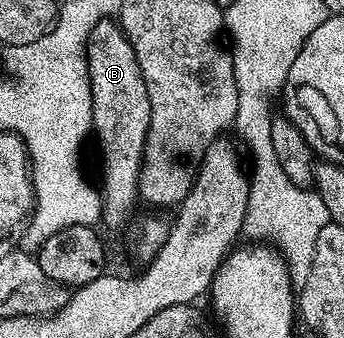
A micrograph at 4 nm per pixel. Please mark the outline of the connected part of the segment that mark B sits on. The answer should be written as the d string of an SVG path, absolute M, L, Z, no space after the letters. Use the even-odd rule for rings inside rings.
M113 19L101 20L99 24L94 25L90 40L86 44L86 61L88 62L88 74L90 75L90 89L92 90L92 140L98 143L98 160L102 163L102 184L100 180L100 191L102 194L102 214L101 223L107 224L110 228L118 228L130 216L130 211L134 208L134 203L139 203L138 179L142 169L142 157L146 155L146 135L150 129L150 103L148 102L148 86L140 74L140 62L136 62L136 54L124 34L121 23Z

